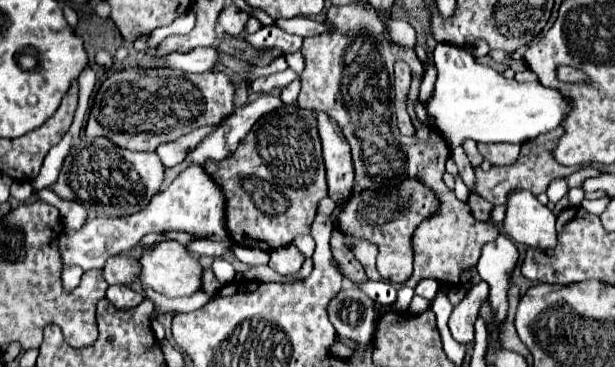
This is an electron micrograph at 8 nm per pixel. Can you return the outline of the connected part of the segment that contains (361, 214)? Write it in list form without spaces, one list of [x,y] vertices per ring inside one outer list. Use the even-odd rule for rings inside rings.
[[[405,180],[397,188],[381,190],[381,192],[361,192],[361,196],[353,196],[333,212],[333,224],[337,230],[345,234],[345,244],[351,248],[353,240],[365,238],[379,246],[377,268],[379,274],[397,284],[405,282],[413,272],[413,250],[411,250],[411,236],[417,224],[431,216],[437,210],[437,198],[429,188],[425,188],[417,180]]]

